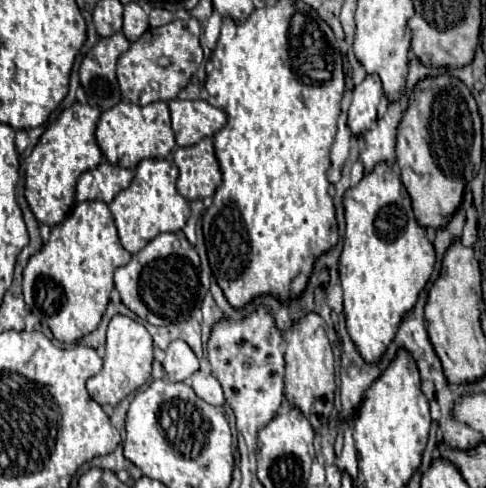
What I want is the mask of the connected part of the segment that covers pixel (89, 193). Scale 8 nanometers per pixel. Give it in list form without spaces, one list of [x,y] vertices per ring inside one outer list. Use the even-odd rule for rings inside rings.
[[[101,161],[99,167],[85,171],[77,181],[77,195],[75,199],[81,201],[113,201],[121,189],[129,187],[129,181],[133,181],[133,171],[123,169],[117,165],[111,165],[107,161]]]

